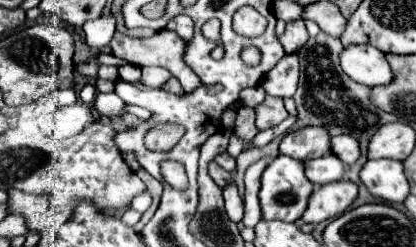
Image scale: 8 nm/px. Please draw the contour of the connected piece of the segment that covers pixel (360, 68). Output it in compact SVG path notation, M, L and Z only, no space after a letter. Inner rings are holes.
M371 45L347 47L341 53L341 67L353 81L367 87L389 85L395 77L385 55Z

